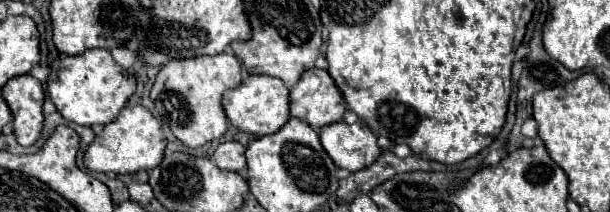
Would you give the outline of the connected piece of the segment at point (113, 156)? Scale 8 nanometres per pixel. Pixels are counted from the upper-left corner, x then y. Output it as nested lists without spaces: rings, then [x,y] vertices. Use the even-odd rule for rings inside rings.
[[[125,106],[117,118],[103,126],[95,140],[85,150],[83,162],[93,172],[113,172],[113,174],[133,174],[137,170],[149,170],[159,166],[165,150],[165,136],[157,118],[145,106]]]

